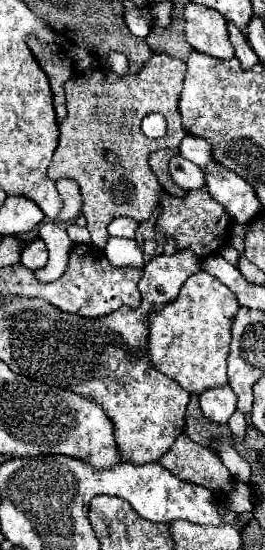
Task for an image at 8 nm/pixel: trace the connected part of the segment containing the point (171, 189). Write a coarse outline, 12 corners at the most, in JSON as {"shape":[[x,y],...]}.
{"shape":[[155,151],[149,165],[161,187],[175,197],[185,197],[169,175],[169,159],[173,153]]}

